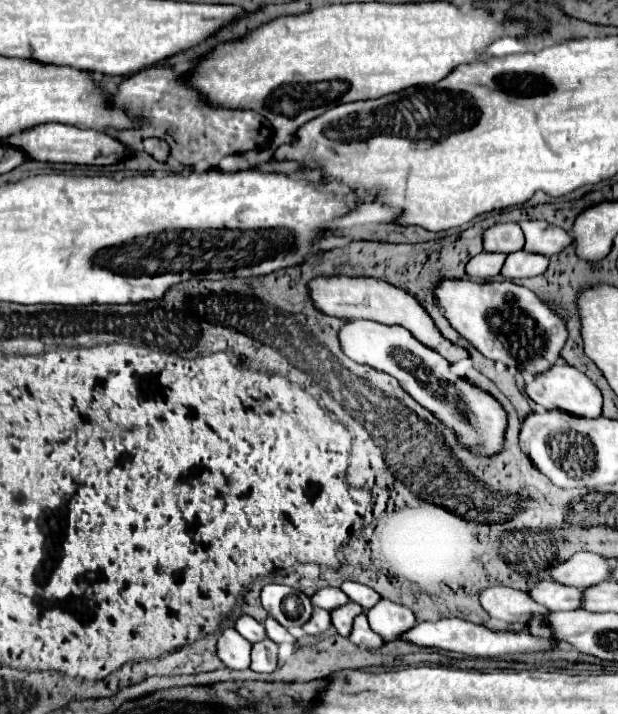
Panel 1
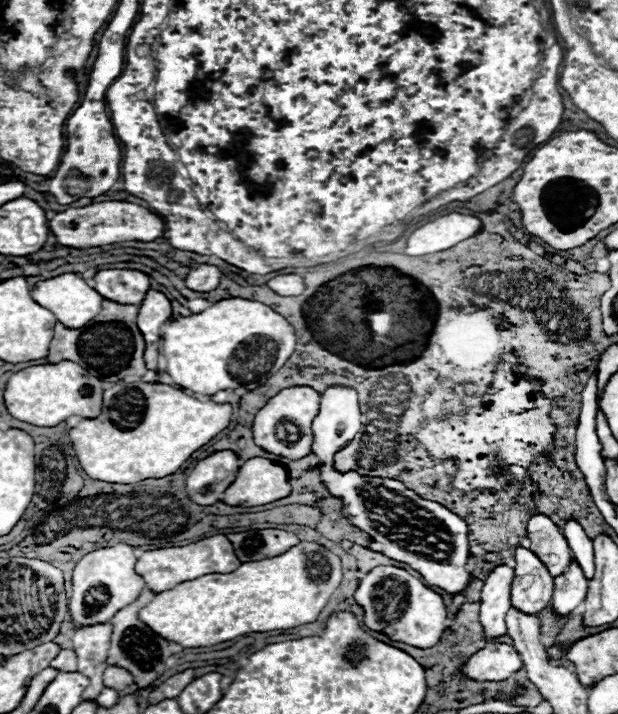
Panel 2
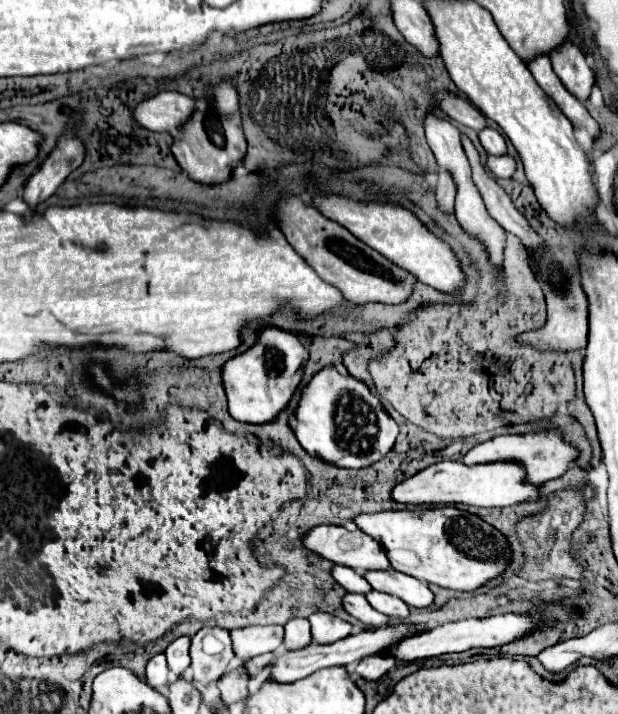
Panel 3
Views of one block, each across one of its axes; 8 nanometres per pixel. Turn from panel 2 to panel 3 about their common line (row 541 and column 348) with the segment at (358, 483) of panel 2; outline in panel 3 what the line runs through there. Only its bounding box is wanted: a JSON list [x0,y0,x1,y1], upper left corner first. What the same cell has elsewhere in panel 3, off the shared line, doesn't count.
[294,368,398,468]

